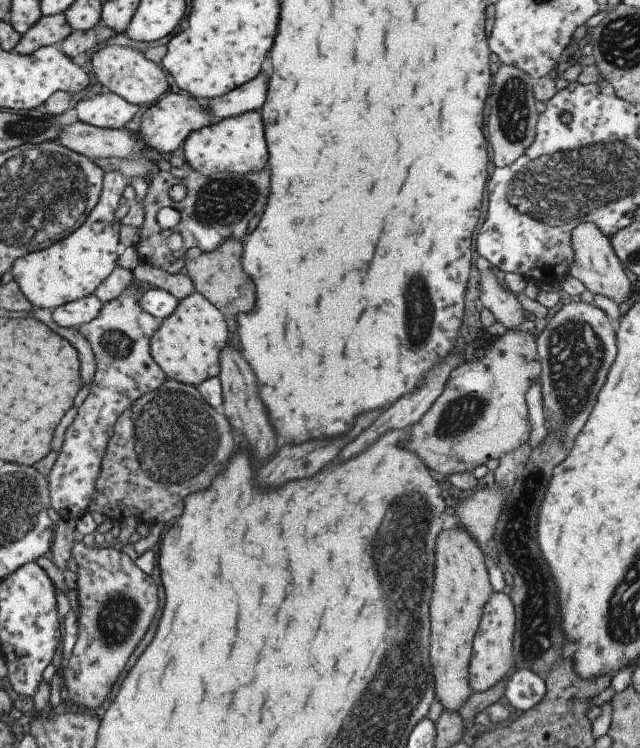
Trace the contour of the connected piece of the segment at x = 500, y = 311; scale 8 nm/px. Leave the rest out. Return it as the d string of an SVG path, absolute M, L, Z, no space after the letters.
M484 258L477 259L476 266L481 273L478 283L481 295L479 299L484 309L490 310L495 319L512 330L527 321L527 312L518 301L517 296L507 290L502 283L500 273Z

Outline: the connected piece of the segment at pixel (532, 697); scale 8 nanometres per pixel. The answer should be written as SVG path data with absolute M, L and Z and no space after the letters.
M528 669L517 670L507 682L505 696L514 708L524 712L535 708L546 696L544 676Z

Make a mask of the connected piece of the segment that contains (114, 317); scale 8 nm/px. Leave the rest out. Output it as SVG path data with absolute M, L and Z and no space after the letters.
M133 279L120 296L102 303L101 312L94 320L78 328L91 344L97 367L90 393L79 407L72 425L67 428L59 457L47 476L51 507L62 519L77 520L88 512L95 480L102 469L103 456L112 438L116 419L136 399L155 391L168 379L154 362L150 348L151 338L163 319L152 316L141 307L139 301L143 294L138 290L139 283Z

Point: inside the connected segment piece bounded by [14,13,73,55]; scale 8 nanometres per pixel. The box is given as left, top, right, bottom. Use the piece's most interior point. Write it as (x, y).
(51, 30)

